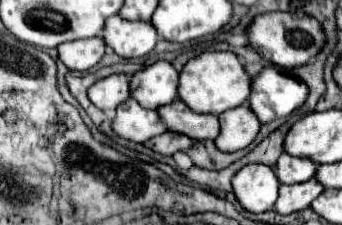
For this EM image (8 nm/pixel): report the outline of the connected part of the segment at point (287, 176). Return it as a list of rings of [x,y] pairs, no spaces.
[[[282,154],[276,164],[276,176],[280,184],[298,184],[314,178],[316,174],[316,164],[304,158],[296,158],[290,154]]]

